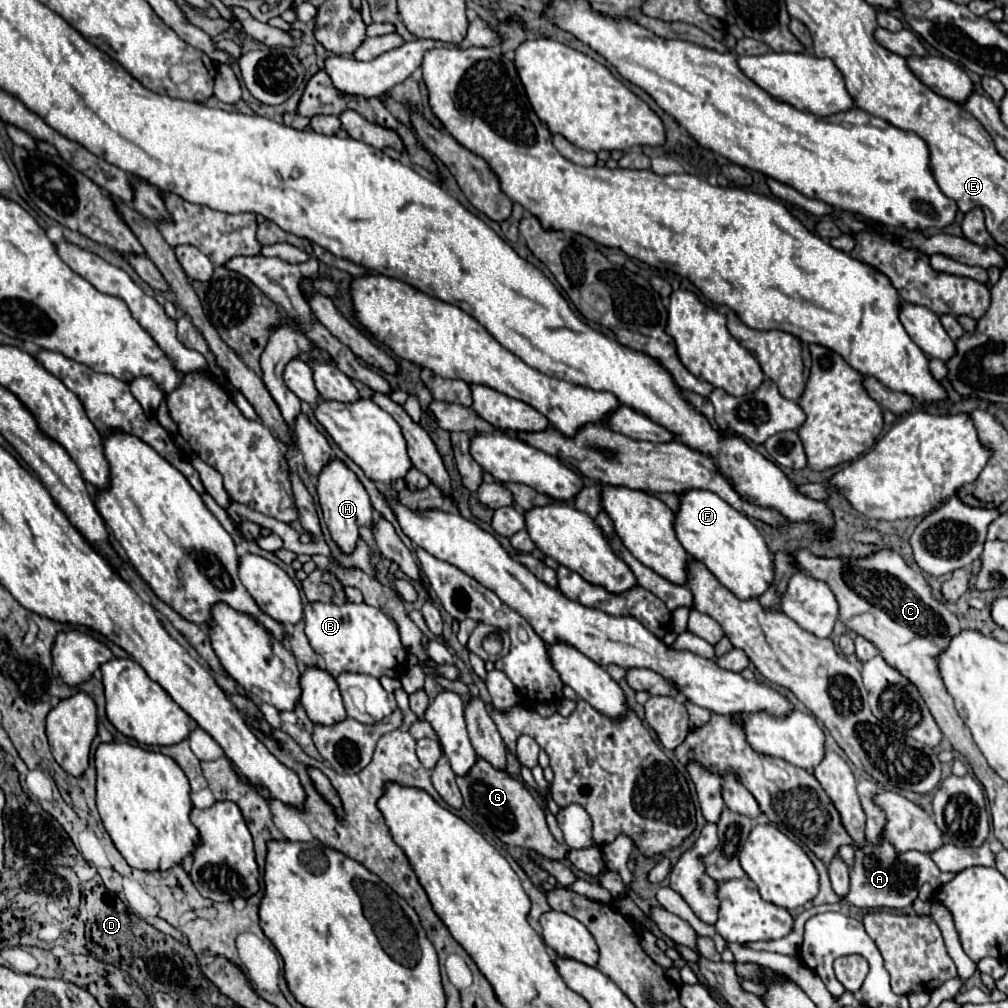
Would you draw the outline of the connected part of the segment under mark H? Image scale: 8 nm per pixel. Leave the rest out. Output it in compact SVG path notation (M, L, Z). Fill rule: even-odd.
M333 460L319 474L317 492L319 492L321 510L323 510L323 520L329 528L333 542L339 546L339 550L343 554L351 554L357 548L357 542L361 538L359 528L373 528L373 524L375 524L373 522L375 520L373 506L369 502L369 496L367 496L363 484L357 480L357 476L341 460Z

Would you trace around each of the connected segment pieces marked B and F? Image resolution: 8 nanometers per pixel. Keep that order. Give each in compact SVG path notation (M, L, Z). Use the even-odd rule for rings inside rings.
M309 602L305 606L305 634L311 648L323 656L325 670L331 676L339 676L341 672L359 672L375 678L399 678L407 668L407 650L399 640L395 622L365 602L345 602L343 606Z
M689 490L683 494L681 508L675 514L675 532L683 548L707 566L709 572L729 588L739 600L759 598L775 580L773 554L759 530L749 518L709 490Z

